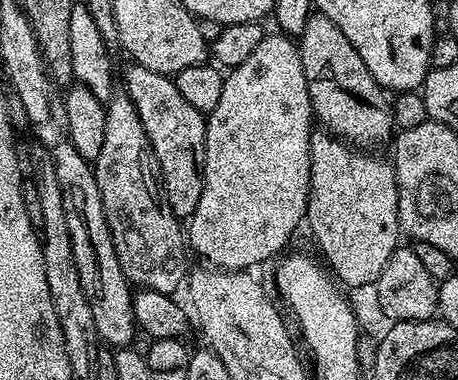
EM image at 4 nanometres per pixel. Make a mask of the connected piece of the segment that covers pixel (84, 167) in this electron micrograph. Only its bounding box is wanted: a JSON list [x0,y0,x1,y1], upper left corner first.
[52,142,140,350]

